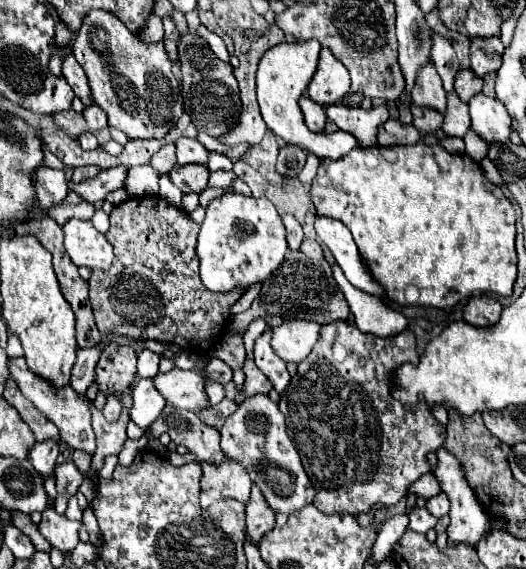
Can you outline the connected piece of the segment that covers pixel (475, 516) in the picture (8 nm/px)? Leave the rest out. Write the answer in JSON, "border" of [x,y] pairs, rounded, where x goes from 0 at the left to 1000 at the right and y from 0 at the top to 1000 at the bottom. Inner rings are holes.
{"border":[[[835,787],[831,791],[831,815],[823,822],[823,837],[831,840],[838,861],[850,868],[850,875],[857,882],[857,900],[854,900],[857,921],[850,928],[857,960],[869,956],[869,953],[911,953],[914,942],[930,935],[930,907],[922,903],[922,896],[911,886],[903,865],[895,861],[895,854],[892,854],[892,847],[884,840],[884,826],[880,826],[876,812],[857,794],[850,794],[846,787]]]}

